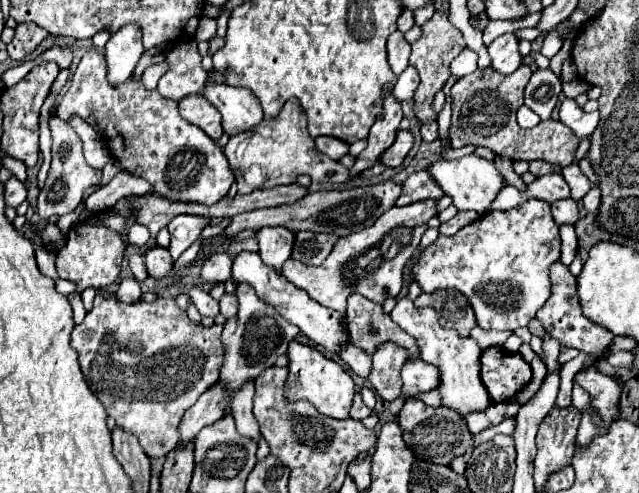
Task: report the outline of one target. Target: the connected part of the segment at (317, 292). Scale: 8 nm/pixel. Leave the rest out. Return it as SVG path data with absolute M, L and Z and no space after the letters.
M432 199L406 207L392 207L372 227L340 237L320 267L288 259L282 267L282 275L296 287L304 289L314 301L338 313L346 313L346 299L350 293L360 293L370 301L384 305L388 297L396 297L400 293L402 267L420 243L420 237L428 227L428 219L434 215L436 209Z

